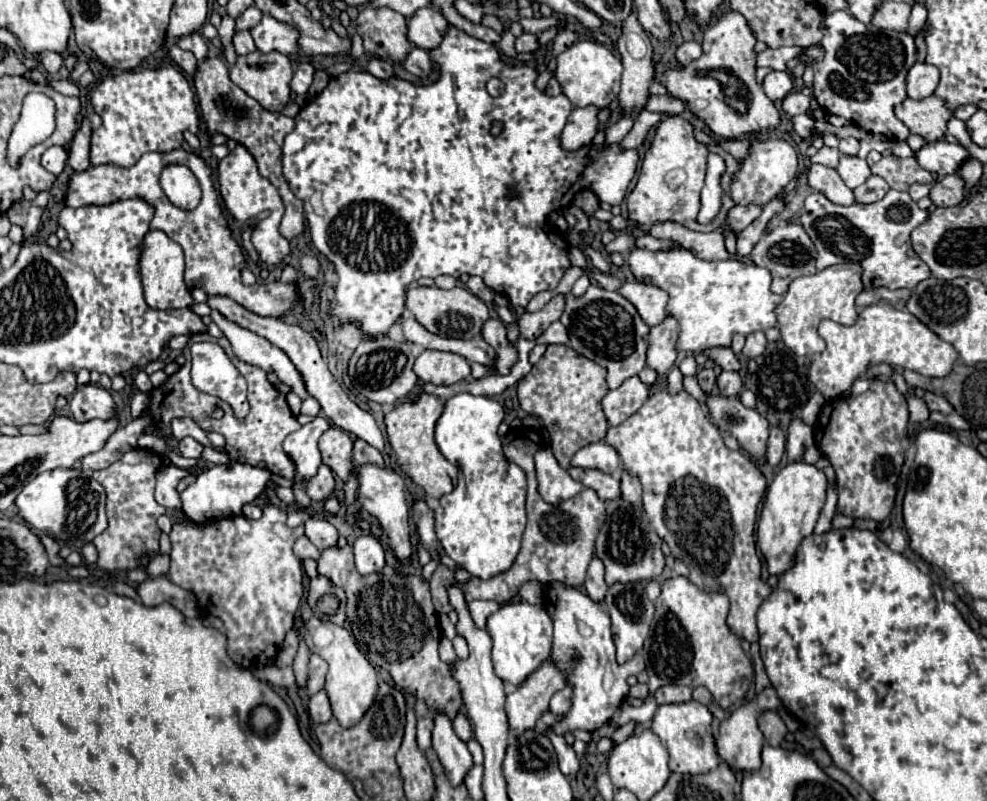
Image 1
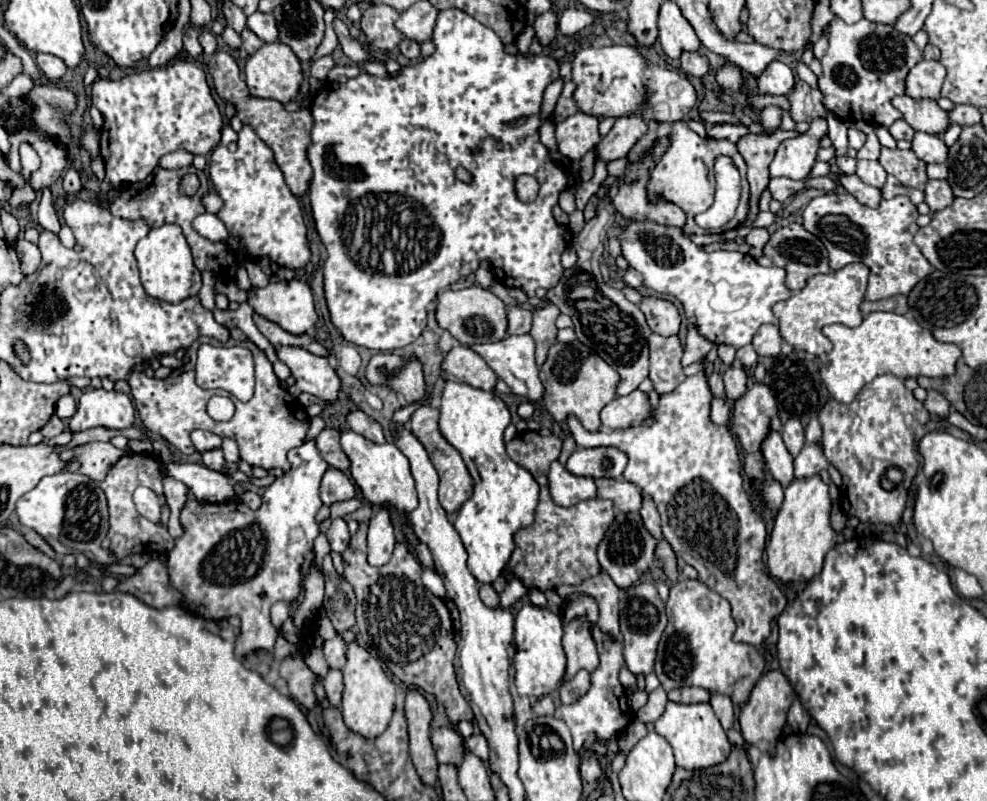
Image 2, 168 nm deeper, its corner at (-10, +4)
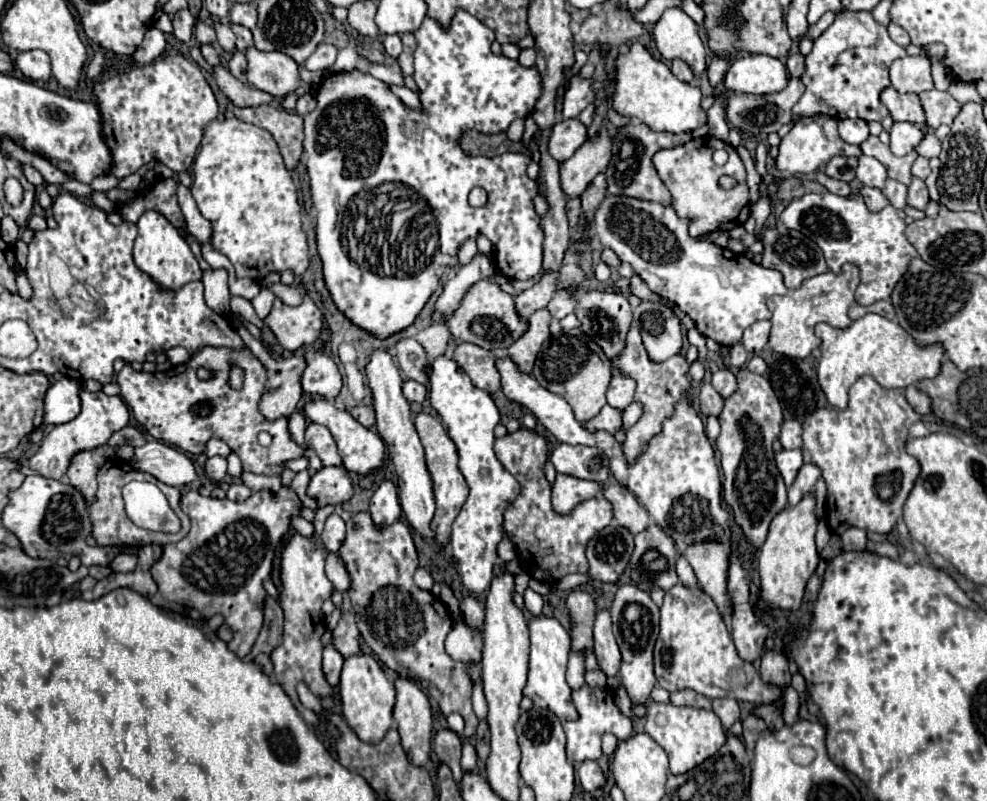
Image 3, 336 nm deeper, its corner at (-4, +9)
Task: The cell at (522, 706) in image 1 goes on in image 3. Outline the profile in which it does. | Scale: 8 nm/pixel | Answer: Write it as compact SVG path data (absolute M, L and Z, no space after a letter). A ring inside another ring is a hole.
M571 591L571 595L567 597L567 607L573 619L573 631L571 631L571 639L573 639L573 651L579 649L587 649L587 671L597 669L597 659L593 655L593 619L597 613L597 605L595 605L595 597L587 591Z

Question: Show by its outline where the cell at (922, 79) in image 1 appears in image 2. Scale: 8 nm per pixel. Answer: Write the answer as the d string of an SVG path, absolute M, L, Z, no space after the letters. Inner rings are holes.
M921 60L907 76L907 94L911 98L939 98L945 82L945 66L937 60Z

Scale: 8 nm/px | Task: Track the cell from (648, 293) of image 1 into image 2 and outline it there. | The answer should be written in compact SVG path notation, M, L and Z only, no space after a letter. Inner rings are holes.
M647 294L647 296L643 296L639 306L641 306L643 314L647 316L647 324L653 332L657 332L661 336L671 336L671 334L679 332L681 314L673 302Z

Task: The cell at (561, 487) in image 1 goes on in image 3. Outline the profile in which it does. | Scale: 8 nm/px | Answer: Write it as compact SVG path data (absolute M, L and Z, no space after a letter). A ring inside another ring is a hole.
M557 475L553 485L553 509L559 515L569 515L581 501L587 501L599 493L599 483L575 479L571 475Z

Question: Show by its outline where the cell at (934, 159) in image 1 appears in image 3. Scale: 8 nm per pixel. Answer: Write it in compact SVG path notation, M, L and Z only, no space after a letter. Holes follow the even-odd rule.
M893 123L893 127L889 129L889 147L899 157L911 153L921 139L923 131L915 123Z

